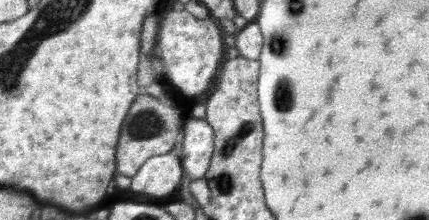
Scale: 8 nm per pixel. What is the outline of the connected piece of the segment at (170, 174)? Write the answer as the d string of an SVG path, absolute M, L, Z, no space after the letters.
M174 149L150 158L132 177L130 190L156 196L158 200L172 199L185 174L181 160Z

